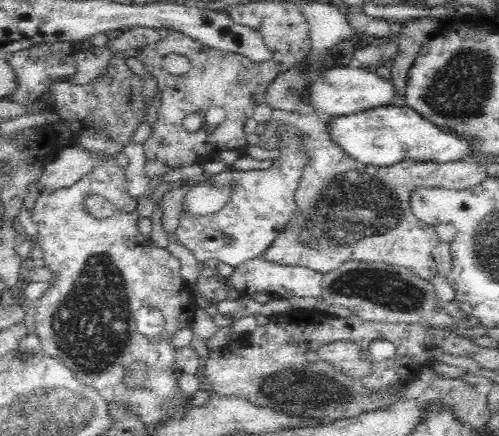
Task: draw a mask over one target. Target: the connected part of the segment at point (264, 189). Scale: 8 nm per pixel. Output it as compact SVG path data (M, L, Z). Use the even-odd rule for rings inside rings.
M289 135L281 138L280 158L269 169L258 173L254 170L226 168L215 176L215 186L229 182L234 177L240 178L240 185L236 186L232 201L222 211L199 218L182 218L176 235L199 261L220 261L236 268L247 260L265 255L281 236L281 232L286 230L296 209L294 188L299 182L299 170L303 164L303 157L295 149L282 148L282 142L287 140Z

